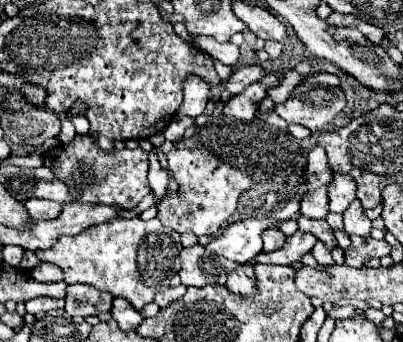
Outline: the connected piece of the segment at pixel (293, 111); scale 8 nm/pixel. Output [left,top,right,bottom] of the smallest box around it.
[275,83,345,131]

